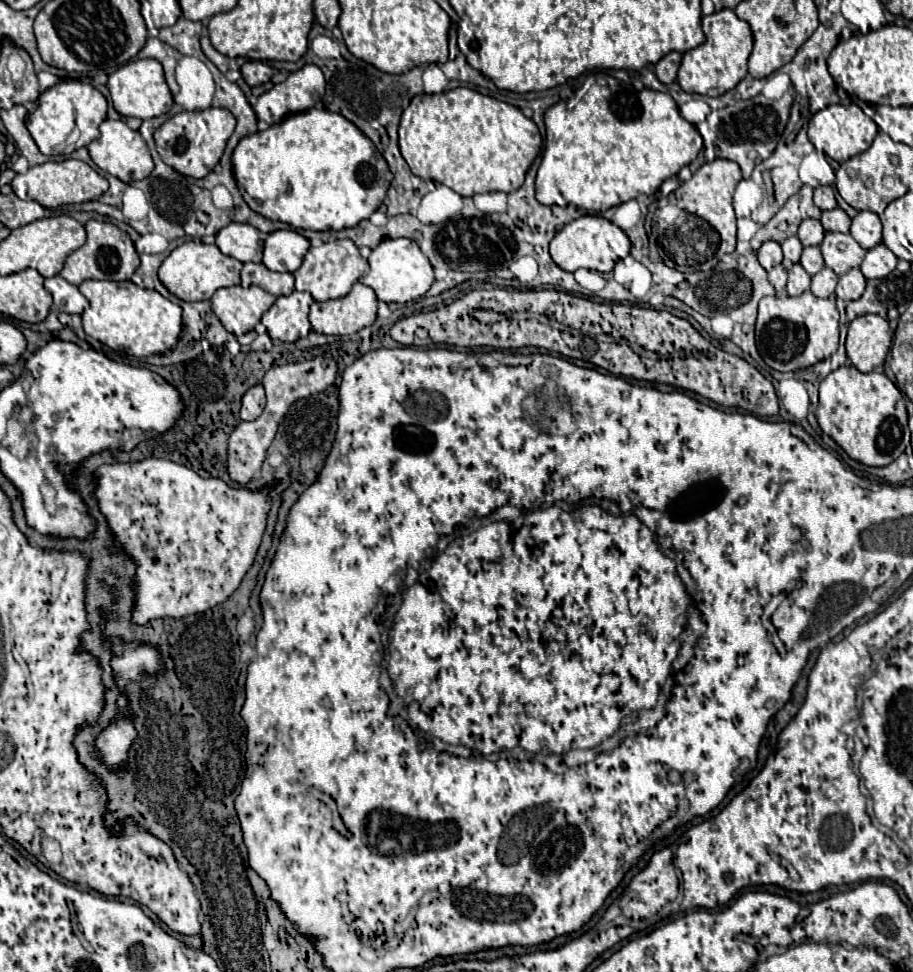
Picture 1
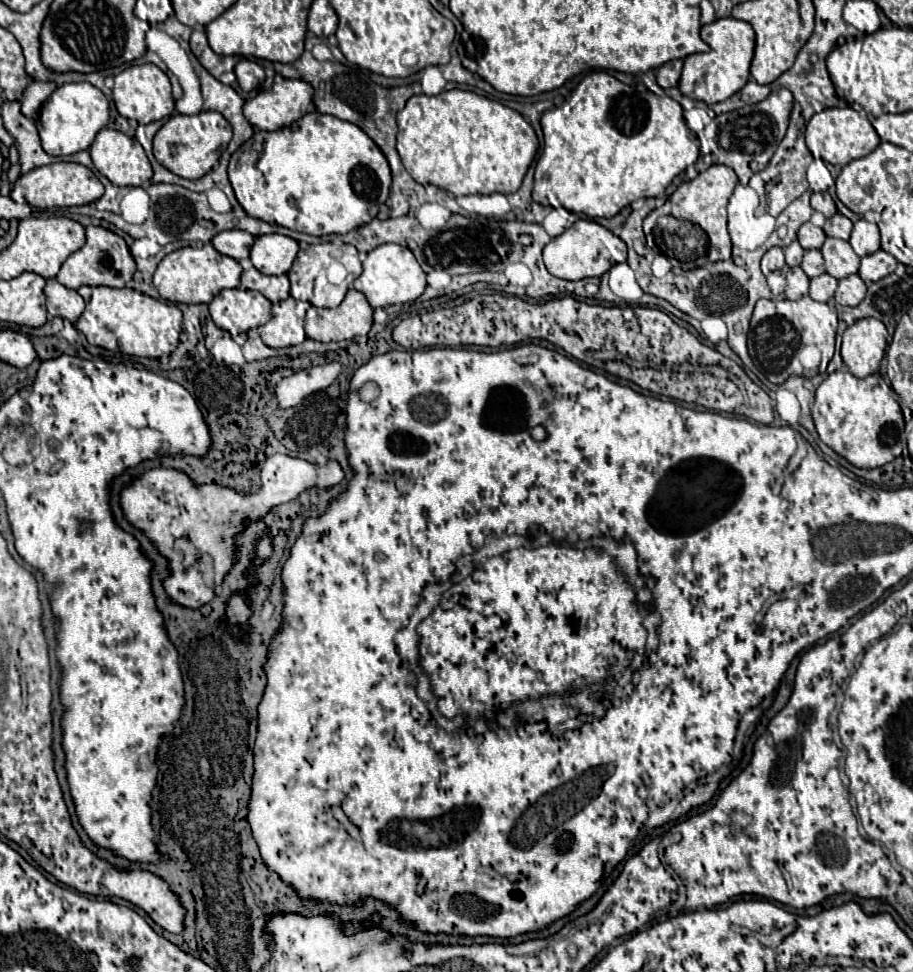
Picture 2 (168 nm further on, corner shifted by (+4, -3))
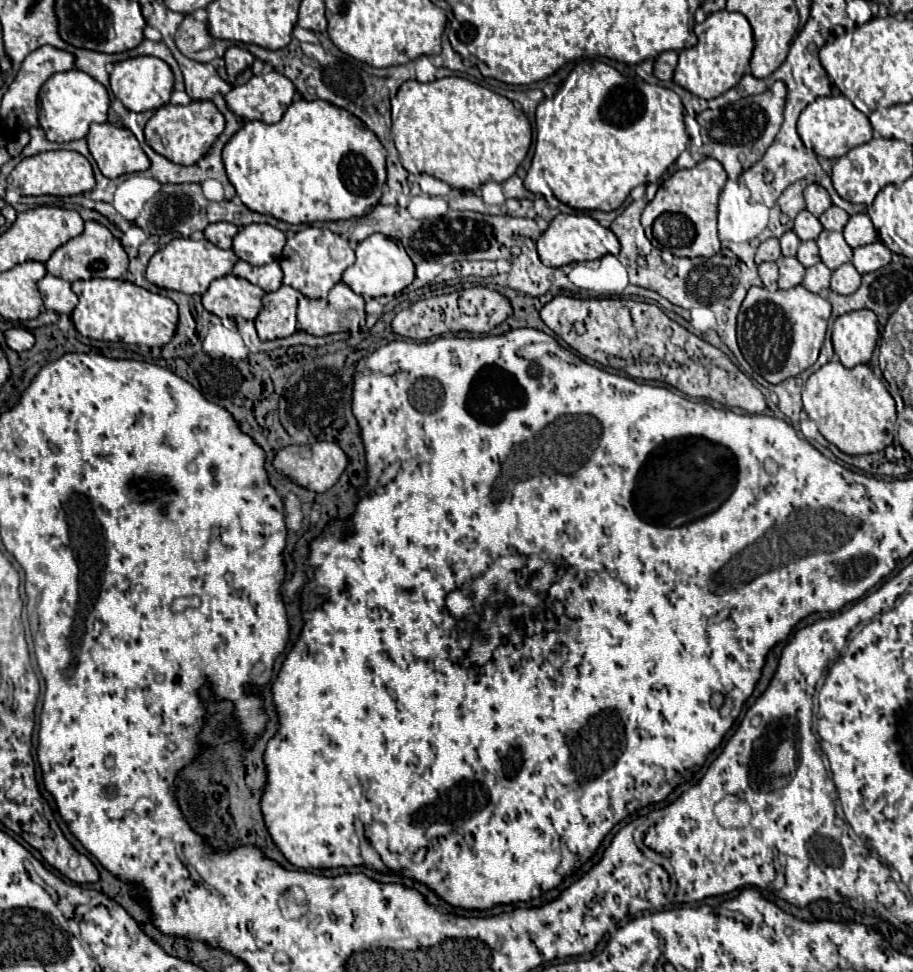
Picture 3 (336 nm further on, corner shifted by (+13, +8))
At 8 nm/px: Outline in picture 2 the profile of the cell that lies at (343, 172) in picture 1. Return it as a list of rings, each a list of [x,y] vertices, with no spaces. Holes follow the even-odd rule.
[[[315,111],[307,113],[291,127],[273,133],[257,131],[235,151],[235,155],[231,155],[229,181],[247,215],[267,223],[283,225],[299,233],[321,237],[331,233],[349,233],[351,229],[375,219],[379,207],[389,197],[391,169],[383,151],[367,137],[363,129],[335,115],[323,115]]]

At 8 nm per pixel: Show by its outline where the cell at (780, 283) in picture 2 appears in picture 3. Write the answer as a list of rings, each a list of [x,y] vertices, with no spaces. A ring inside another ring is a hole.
[[[764,262],[764,264],[760,264],[758,266],[758,274],[762,278],[766,288],[774,286],[776,280],[778,280],[778,266],[776,266],[776,262]]]

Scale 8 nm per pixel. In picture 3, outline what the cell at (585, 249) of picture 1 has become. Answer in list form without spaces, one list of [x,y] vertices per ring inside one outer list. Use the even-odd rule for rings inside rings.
[[[558,214],[548,230],[538,238],[538,256],[542,260],[542,264],[552,266],[552,268],[560,268],[572,262],[584,262],[584,260],[596,260],[602,258],[606,254],[618,254],[620,252],[620,242],[616,238],[616,234],[610,228],[600,226],[594,218],[590,218],[588,214]]]

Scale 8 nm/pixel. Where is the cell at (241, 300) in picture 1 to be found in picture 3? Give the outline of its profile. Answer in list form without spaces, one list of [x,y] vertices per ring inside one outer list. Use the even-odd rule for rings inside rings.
[[[228,274],[210,284],[210,288],[202,294],[202,306],[218,318],[242,316],[246,320],[254,320],[262,308],[262,296],[262,288]]]

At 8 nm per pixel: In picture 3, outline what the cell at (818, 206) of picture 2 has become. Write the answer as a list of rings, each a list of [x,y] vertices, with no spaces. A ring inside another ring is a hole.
[[[808,184],[804,190],[804,200],[806,200],[806,210],[812,212],[814,216],[820,216],[824,210],[832,206],[832,200],[828,192],[820,184]]]

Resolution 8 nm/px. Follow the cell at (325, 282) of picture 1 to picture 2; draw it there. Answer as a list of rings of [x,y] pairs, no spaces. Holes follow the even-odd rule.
[[[319,243],[319,245],[305,245],[293,267],[289,269],[287,277],[291,281],[291,297],[309,301],[315,307],[337,307],[345,293],[349,291],[351,283],[361,275],[361,263],[357,257],[357,249],[347,243]]]

